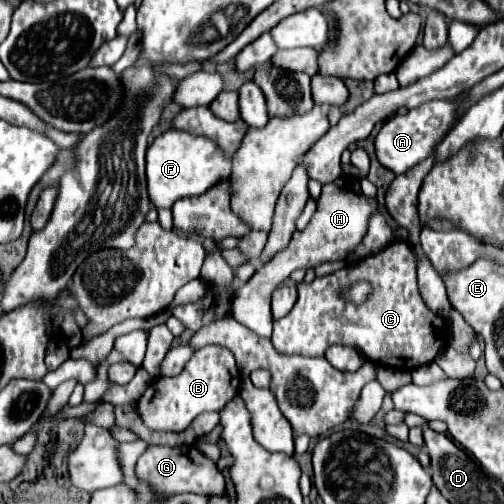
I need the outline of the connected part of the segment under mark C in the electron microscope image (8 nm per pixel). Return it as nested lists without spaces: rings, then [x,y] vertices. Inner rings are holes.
[[[393,241],[393,243],[389,243],[389,247],[381,249],[377,255],[369,255],[369,257],[361,259],[359,263],[355,263],[355,265],[351,265],[351,267],[343,267],[343,269],[339,269],[339,271],[335,271],[335,273],[329,273],[329,275],[323,275],[323,277],[315,277],[311,283],[301,281],[301,283],[297,285],[299,297],[297,297],[295,307],[289,311],[289,315],[285,315],[283,319],[275,321],[275,325],[273,325],[273,337],[271,337],[273,347],[275,347],[279,353],[283,353],[283,355],[323,357],[323,355],[325,355],[325,349],[331,347],[331,345],[349,345],[349,347],[359,349],[359,351],[361,351],[367,359],[371,359],[373,363],[383,363],[383,365],[387,365],[387,367],[399,367],[401,371],[413,371],[413,369],[417,369],[417,367],[421,367],[421,365],[431,363],[431,361],[445,349],[445,345],[449,343],[449,329],[447,329],[445,319],[443,319],[441,315],[433,313],[433,311],[425,305],[425,301],[421,299],[421,293],[419,293],[419,287],[417,287],[417,261],[419,261],[419,257],[417,257],[417,253],[413,251],[413,247],[411,247],[407,241]],[[361,281],[365,281],[365,283],[371,285],[371,301],[363,301],[363,303],[359,303],[359,305],[355,305],[355,303],[351,303],[351,301],[345,301],[345,299],[341,297],[341,291],[351,289],[353,285],[357,285],[357,283],[361,283]]]

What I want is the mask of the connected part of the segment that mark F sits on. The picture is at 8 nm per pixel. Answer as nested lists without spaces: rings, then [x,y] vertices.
[[[169,129],[159,135],[147,149],[147,193],[155,209],[171,209],[177,199],[203,195],[213,183],[227,179],[231,173],[231,161],[223,157],[223,151],[209,139]]]

